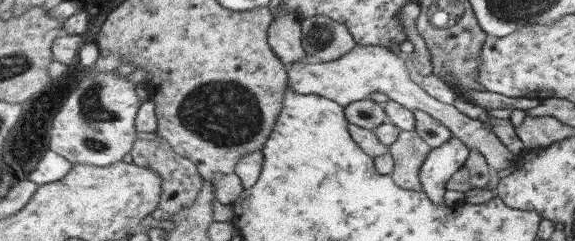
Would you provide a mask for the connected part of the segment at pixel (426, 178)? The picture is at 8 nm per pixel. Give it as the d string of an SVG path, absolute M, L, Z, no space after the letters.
M450 137L438 148L432 148L426 154L419 167L418 179L426 198L435 205L443 204L446 180L467 165L469 149L458 139Z

